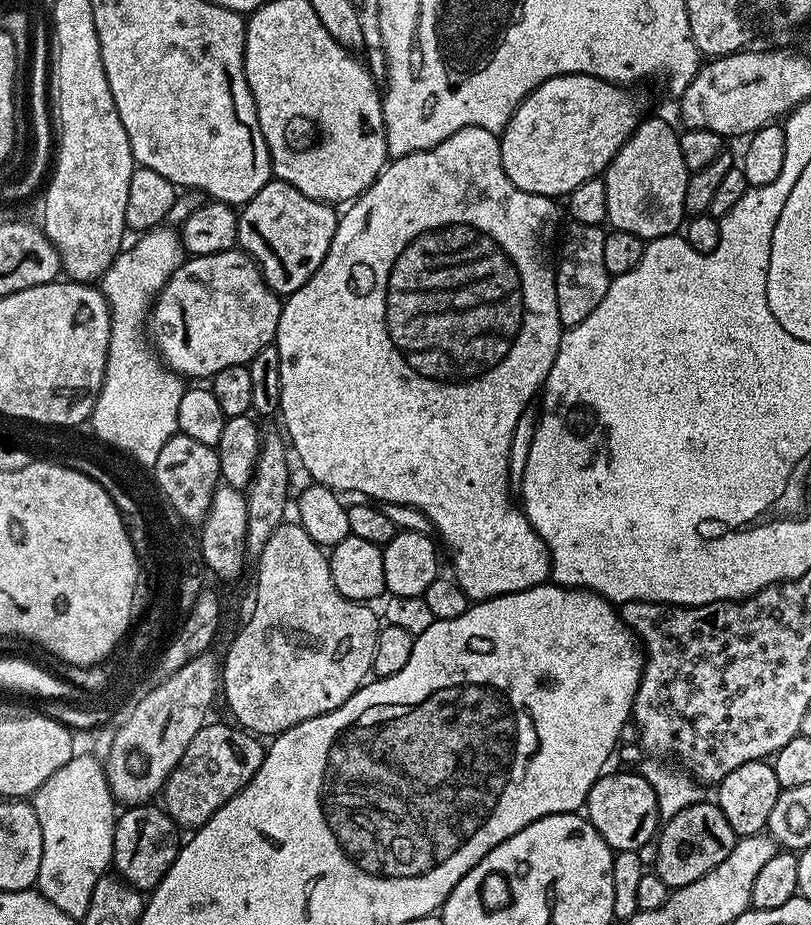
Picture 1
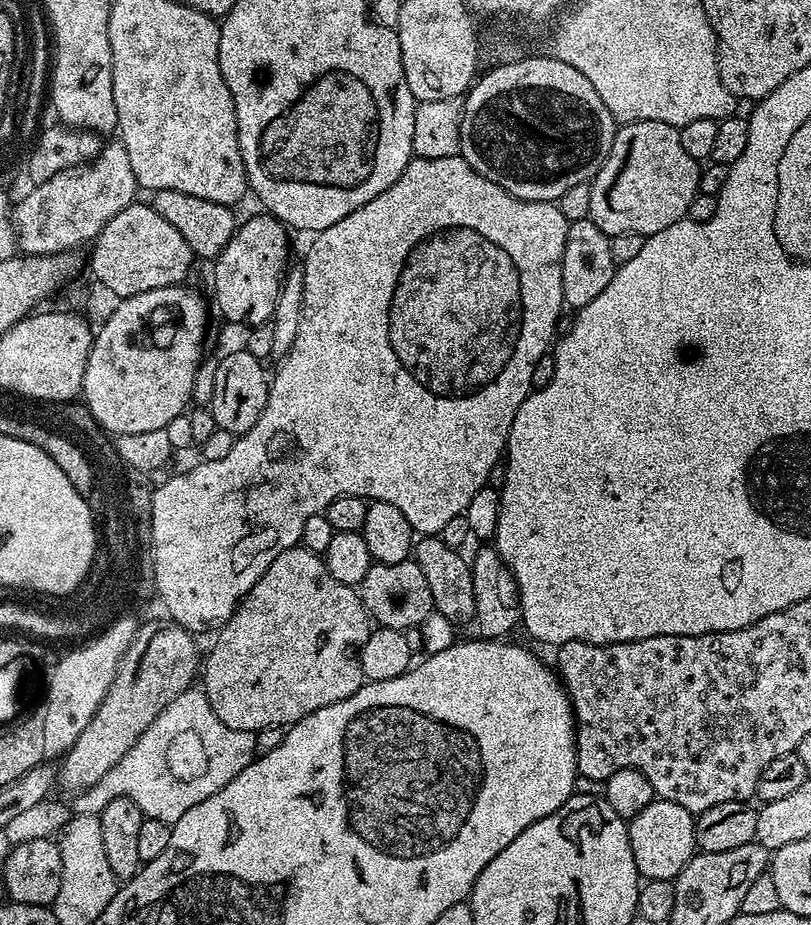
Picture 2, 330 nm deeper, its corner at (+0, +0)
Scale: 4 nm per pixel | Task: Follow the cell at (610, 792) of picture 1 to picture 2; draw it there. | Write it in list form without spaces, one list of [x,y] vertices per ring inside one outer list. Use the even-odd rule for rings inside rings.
[[[655,799],[634,818],[627,821],[630,850],[634,854],[634,866],[638,866],[644,880],[671,880],[696,855],[696,816],[687,812],[678,802]]]

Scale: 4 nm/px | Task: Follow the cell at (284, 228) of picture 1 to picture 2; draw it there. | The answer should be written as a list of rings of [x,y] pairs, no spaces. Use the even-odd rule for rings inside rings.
[[[263,214],[264,216],[252,216],[248,221],[241,223],[236,229],[236,233],[230,238],[230,242],[226,242],[226,246],[222,250],[222,254],[216,257],[214,261],[214,267],[216,269],[212,272],[212,280],[216,283],[216,304],[214,300],[214,308],[221,312],[226,319],[232,324],[248,324],[247,326],[255,326],[258,324],[267,324],[272,319],[274,314],[274,306],[278,302],[278,294],[280,293],[280,288],[284,284],[284,277],[290,267],[290,261],[288,261],[288,235],[290,235],[289,229],[282,223],[282,221],[277,220],[275,216],[271,214]]]

